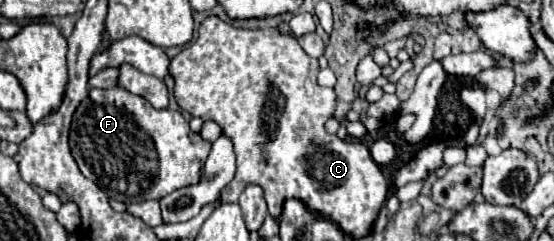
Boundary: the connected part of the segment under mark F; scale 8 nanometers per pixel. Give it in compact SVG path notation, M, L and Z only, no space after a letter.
M113 86L109 90L89 90L89 96L77 106L73 114L69 146L83 176L93 180L109 198L125 204L161 200L173 190L197 184L203 176L203 164L211 150L211 144L189 128L181 112L175 112L171 108L155 110L145 98L135 96L119 86Z

